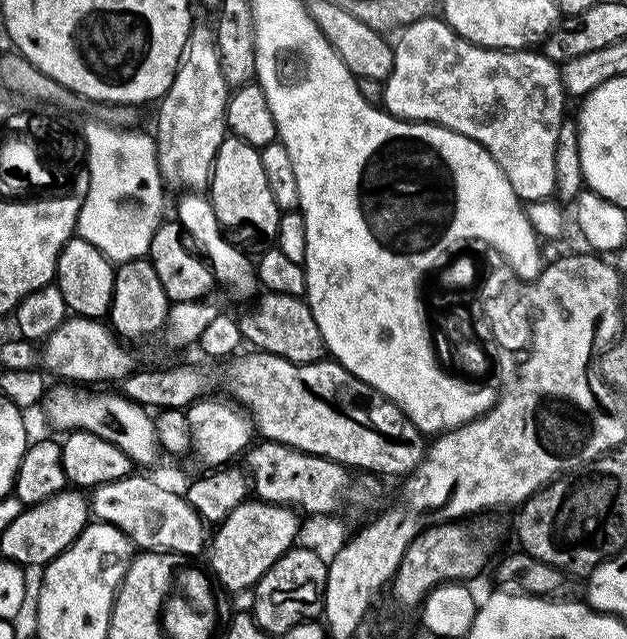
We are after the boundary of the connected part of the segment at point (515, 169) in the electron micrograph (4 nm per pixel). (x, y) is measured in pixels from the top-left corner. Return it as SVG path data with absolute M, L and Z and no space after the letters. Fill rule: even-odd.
M444 19L414 20L397 36L393 69L383 81L384 111L402 120L437 124L471 138L495 158L499 170L511 182L511 190L523 202L547 200L556 193L555 154L561 121L566 119L567 93L562 69L537 50L484 48L464 40Z

